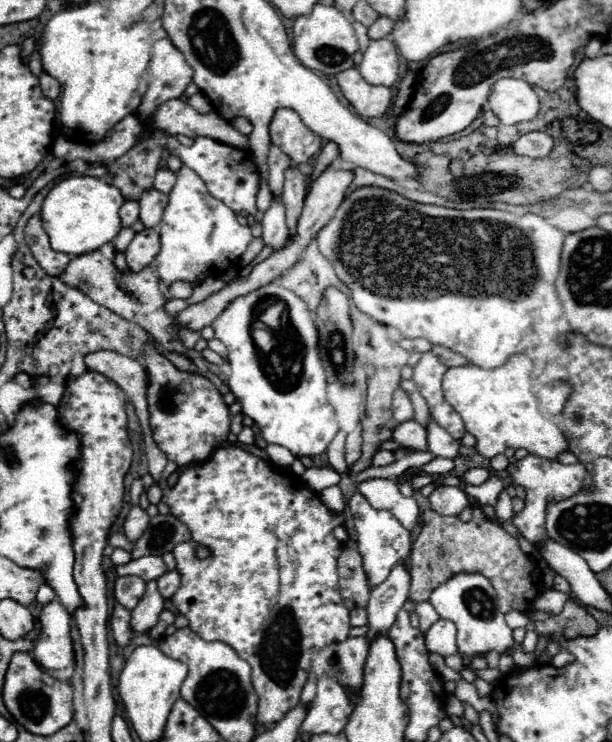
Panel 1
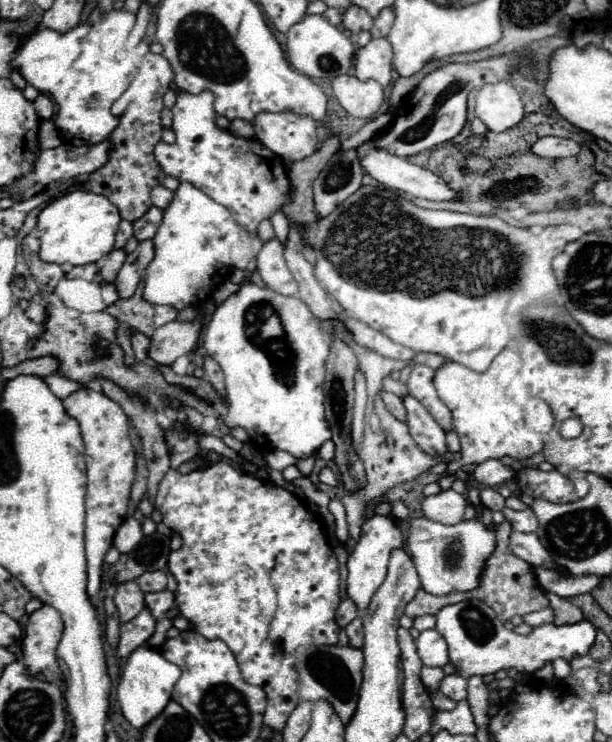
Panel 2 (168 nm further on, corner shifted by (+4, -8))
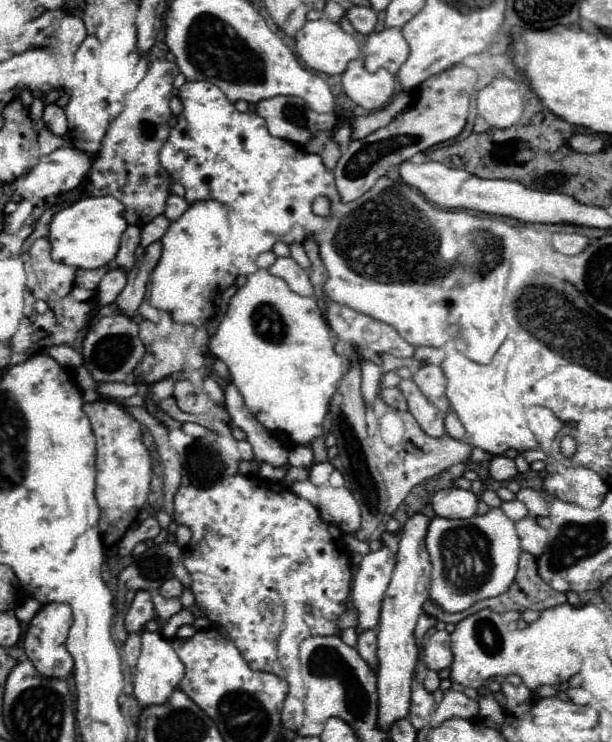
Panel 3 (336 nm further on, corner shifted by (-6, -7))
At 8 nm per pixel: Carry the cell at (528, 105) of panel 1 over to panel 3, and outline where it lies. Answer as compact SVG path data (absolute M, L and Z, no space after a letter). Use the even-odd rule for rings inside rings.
M494 79L478 93L478 113L498 129L516 125L524 113L524 99L516 81Z

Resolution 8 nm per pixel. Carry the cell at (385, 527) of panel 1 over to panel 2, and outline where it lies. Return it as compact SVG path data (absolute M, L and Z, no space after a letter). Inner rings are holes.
M388 516L366 518L366 522L362 524L362 536L348 558L348 578L346 578L348 598L356 604L356 608L360 612L364 612L368 608L370 598L374 596L374 592L380 588L380 584L386 578L390 552L400 546L402 546L402 532L392 518L388 518Z

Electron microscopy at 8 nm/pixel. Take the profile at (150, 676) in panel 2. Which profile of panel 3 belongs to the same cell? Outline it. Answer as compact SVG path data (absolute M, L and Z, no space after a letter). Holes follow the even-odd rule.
M144 631L142 633L142 653L136 663L136 675L134 675L133 683L133 695L136 697L138 705L144 709L150 705L166 703L170 699L172 691L182 681L182 675L184 675L184 663L174 653L170 641L164 639L162 633L158 633L158 631L156 633Z

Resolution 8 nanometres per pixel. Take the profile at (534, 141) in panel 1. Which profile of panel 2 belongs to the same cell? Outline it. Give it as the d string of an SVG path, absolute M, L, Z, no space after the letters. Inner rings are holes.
M546 136L540 138L534 146L532 152L542 156L542 158L568 158L568 156L576 156L580 152L580 144L568 138L554 138L554 136Z

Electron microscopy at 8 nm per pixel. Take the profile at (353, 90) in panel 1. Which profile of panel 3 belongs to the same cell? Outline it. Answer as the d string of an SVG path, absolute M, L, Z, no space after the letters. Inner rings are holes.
M356 59L342 73L342 89L362 109L378 111L388 105L394 95L394 75L386 69L368 73L364 69L364 61Z

